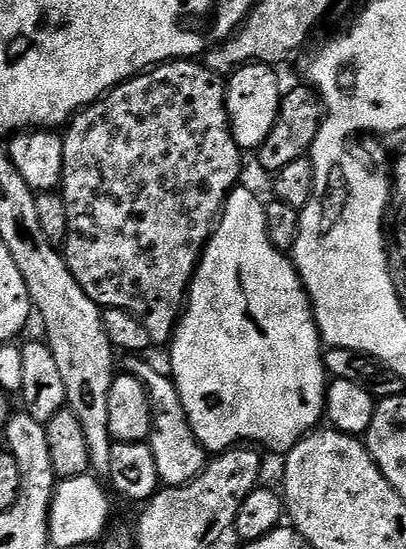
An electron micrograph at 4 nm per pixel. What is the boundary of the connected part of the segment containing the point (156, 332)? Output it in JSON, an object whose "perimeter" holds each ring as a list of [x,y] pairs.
{"perimeter":[[[193,59],[184,61],[166,61],[165,64],[156,66],[146,72],[125,81],[110,89],[105,96],[100,97],[95,104],[82,109],[64,130],[63,136],[63,179],[59,193],[65,200],[67,211],[67,223],[69,234],[63,246],[63,256],[69,265],[71,275],[87,291],[89,298],[105,309],[122,309],[131,315],[138,317],[147,327],[147,335],[154,346],[168,346],[171,341],[170,334],[164,333],[168,330],[169,309],[164,305],[168,297],[188,298],[189,285],[197,274],[197,265],[201,261],[201,254],[213,236],[215,226],[218,224],[221,210],[225,207],[225,200],[234,189],[238,188],[241,177],[241,157],[243,150],[237,146],[233,138],[233,132],[229,126],[229,112],[225,106],[226,78],[198,63]]]}

